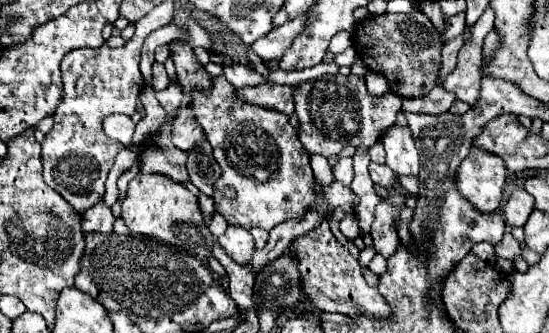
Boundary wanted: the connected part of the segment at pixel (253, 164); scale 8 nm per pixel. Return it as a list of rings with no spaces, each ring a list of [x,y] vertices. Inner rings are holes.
[[[214,77],[212,93],[208,97],[194,93],[190,107],[204,127],[204,133],[214,147],[214,159],[222,169],[220,179],[214,183],[212,199],[216,213],[230,225],[270,231],[278,223],[300,217],[312,209],[312,167],[288,115],[234,99],[234,85],[228,83],[226,77]]]

